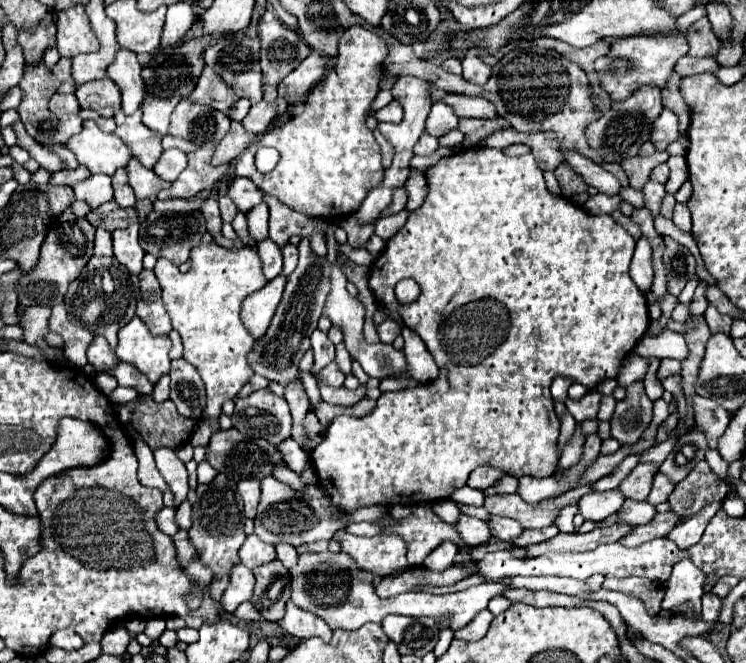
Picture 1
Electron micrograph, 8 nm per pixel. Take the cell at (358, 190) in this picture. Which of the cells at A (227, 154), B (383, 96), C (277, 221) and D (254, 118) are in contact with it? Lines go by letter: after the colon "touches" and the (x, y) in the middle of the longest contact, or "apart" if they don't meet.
A: touches (244, 149)
B: touches (373, 101)
C: touches (295, 209)
D: touches (265, 132)

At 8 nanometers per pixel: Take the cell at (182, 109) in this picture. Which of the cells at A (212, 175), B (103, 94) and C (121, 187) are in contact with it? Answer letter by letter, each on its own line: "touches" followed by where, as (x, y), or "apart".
A: touches (206, 147)
B: apart
C: apart

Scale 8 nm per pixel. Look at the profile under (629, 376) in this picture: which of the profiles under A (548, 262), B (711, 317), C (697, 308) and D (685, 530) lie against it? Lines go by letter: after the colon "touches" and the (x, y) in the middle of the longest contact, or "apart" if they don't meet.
A: touches (621, 365)
B: apart
C: apart
D: apart

